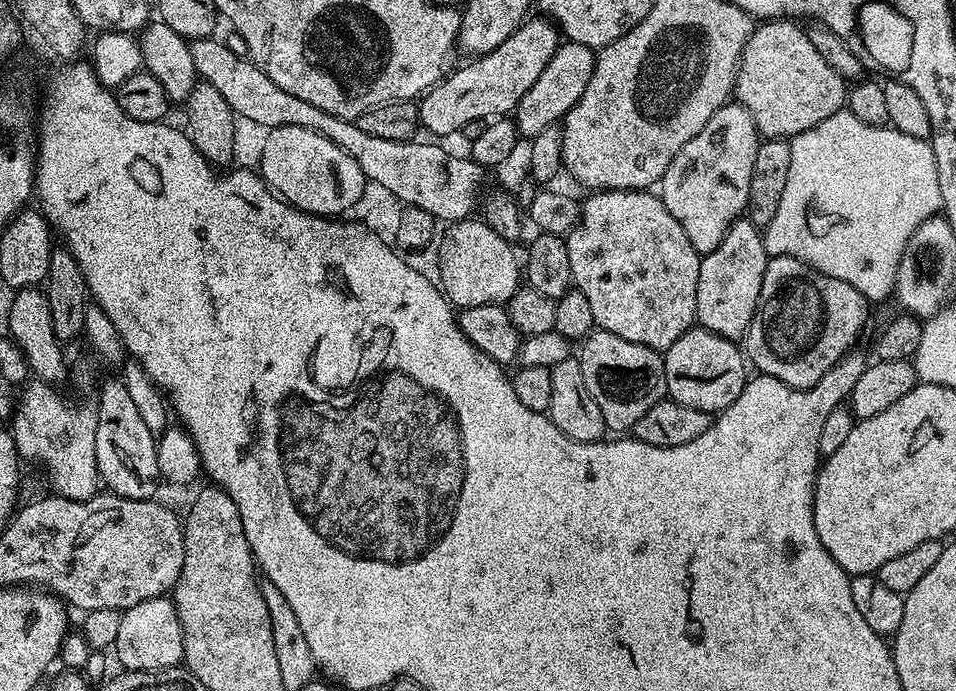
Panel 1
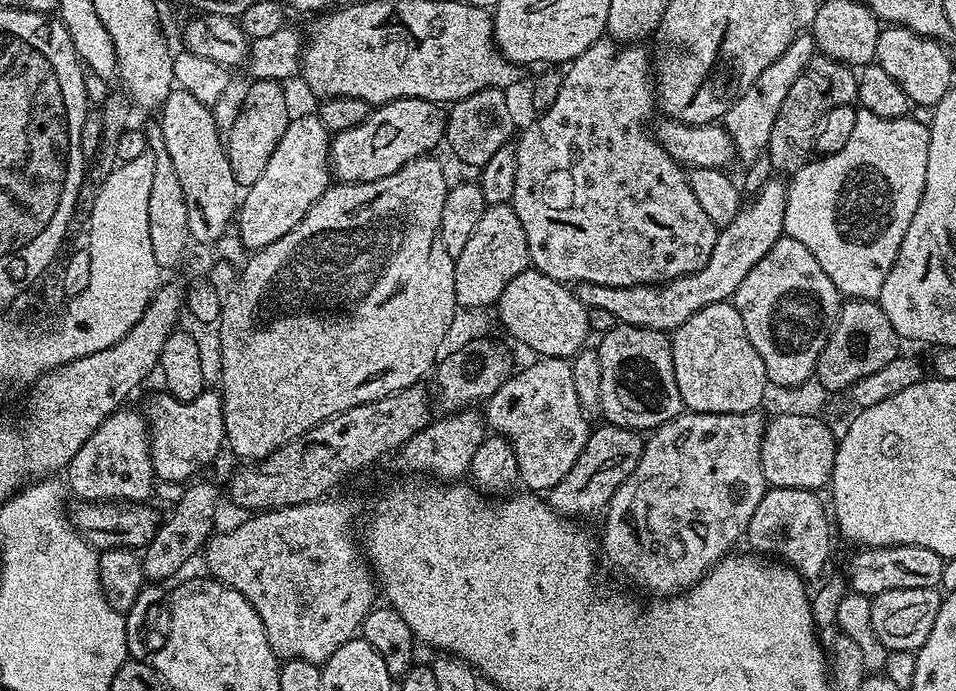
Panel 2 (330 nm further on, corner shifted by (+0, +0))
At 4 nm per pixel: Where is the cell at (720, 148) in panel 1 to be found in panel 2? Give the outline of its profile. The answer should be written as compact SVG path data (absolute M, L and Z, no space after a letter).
M810 34L794 38L794 42L786 46L786 51L777 60L770 62L770 66L766 66L762 74L758 74L754 86L750 86L750 90L746 90L746 94L742 94L742 98L738 98L734 106L730 106L730 110L722 118L722 123L730 134L739 159L750 162L754 158L765 155L770 142L770 130L774 130L774 118L778 118L778 109L782 106L786 93L790 90L790 86L794 86L798 74L806 70L806 66L817 52L816 43Z

